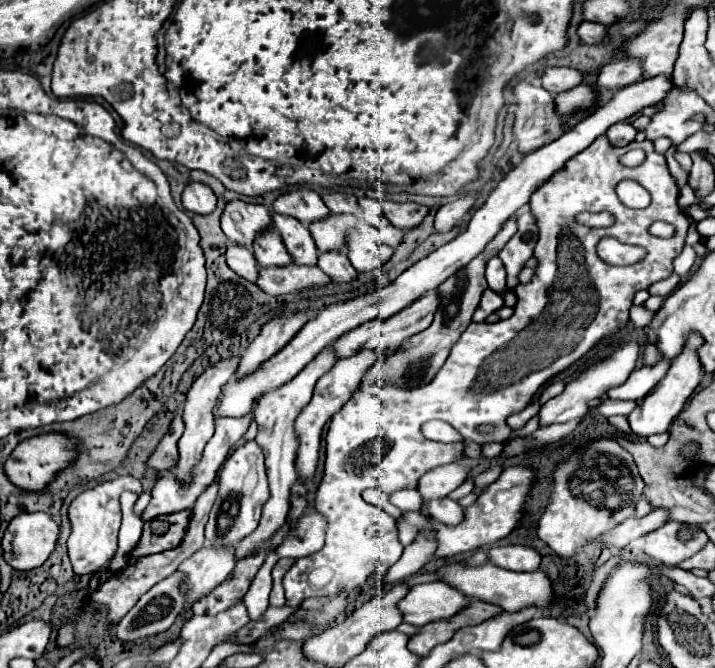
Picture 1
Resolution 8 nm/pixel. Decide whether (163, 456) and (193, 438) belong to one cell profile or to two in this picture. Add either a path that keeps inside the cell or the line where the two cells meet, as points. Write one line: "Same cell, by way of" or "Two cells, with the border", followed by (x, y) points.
Two cells, with the border (169, 472), (179, 457), (178, 441), (185, 429), (183, 408)

